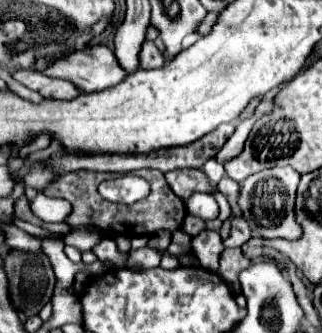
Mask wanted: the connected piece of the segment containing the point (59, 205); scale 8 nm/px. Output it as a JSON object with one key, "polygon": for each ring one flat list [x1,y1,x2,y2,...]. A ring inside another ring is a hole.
{"polygon":[[37,193,37,197,31,201,31,209,45,223,63,223,71,213,71,203,67,203,65,199,53,199]]}

